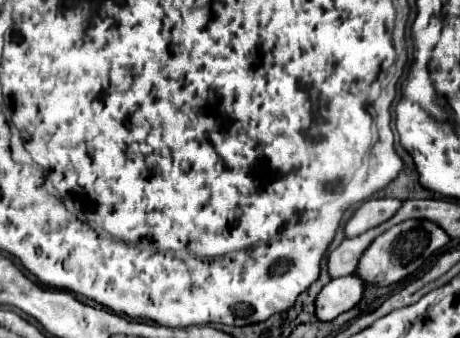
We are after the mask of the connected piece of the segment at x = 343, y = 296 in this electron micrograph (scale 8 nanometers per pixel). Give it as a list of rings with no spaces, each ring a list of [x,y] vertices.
[[[354,274],[332,280],[318,294],[316,316],[320,320],[334,320],[336,316],[354,308],[362,300],[364,288],[366,288],[366,284]]]

